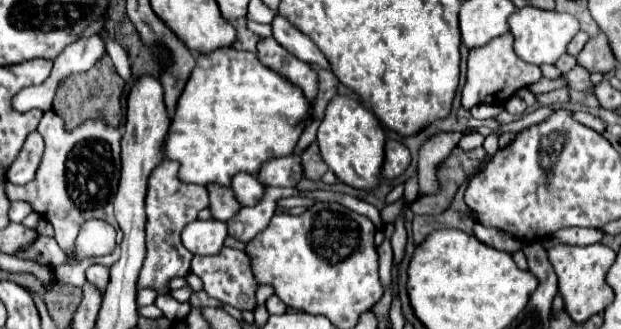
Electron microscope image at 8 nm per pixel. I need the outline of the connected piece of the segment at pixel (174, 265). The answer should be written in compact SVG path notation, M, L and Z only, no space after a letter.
M163 160L149 176L147 182L147 198L145 198L145 232L147 232L147 258L143 262L143 268L137 278L137 290L149 288L157 294L169 294L171 286L169 282L177 276L185 278L191 272L191 258L193 254L185 250L181 244L181 230L197 220L199 210L209 206L209 192L203 186L185 184L177 180L179 164L171 160Z

